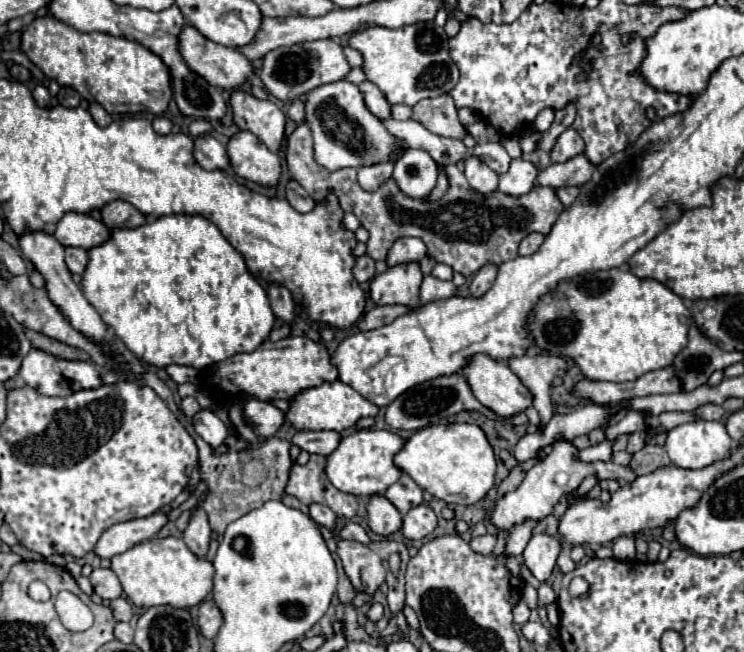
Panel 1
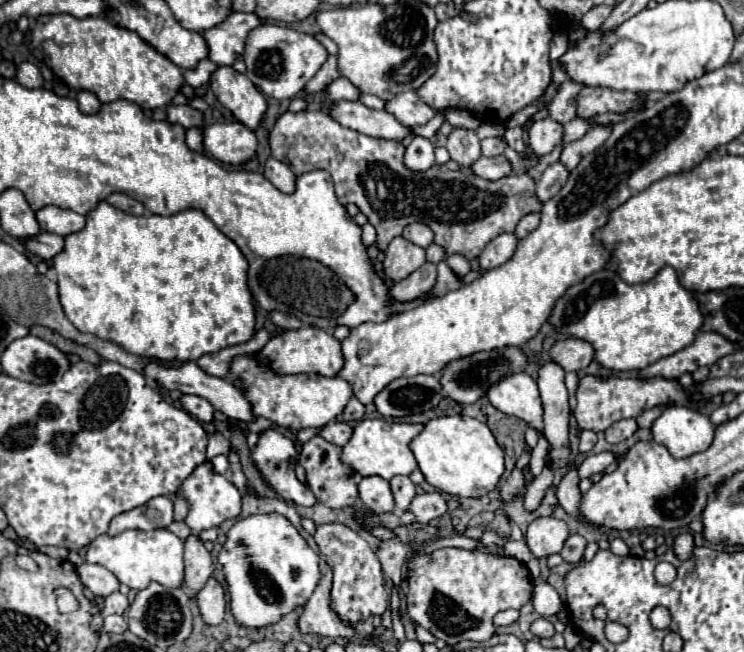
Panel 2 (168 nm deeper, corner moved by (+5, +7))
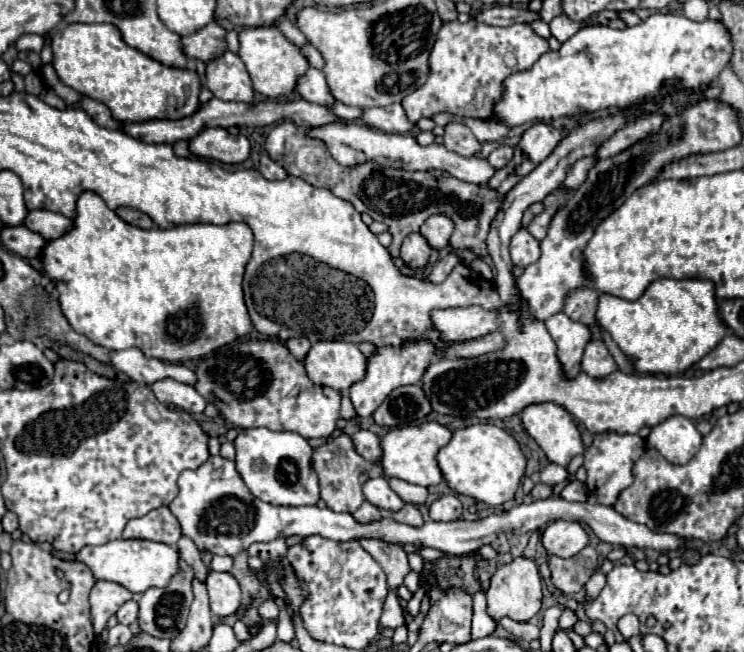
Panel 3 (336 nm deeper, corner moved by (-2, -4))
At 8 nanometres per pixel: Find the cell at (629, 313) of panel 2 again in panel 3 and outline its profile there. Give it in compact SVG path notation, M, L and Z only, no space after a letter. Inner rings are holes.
M658 278L634 302L602 292L598 296L596 320L630 360L636 374L682 374L726 336L710 280Z

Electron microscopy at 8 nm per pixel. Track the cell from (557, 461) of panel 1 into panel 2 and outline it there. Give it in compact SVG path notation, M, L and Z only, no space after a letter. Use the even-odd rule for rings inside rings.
M555 361L539 367L537 385L545 409L545 437L549 441L549 459L553 467L567 465L567 437L569 437L569 395L565 387L565 371Z

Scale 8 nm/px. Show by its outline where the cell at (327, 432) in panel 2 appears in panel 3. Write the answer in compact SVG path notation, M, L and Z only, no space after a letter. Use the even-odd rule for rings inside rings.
M358 430L352 436L352 442L354 442L354 448L356 448L356 452L360 456L364 456L366 460L378 464L382 450L380 450L380 438L374 432L370 432L370 430Z

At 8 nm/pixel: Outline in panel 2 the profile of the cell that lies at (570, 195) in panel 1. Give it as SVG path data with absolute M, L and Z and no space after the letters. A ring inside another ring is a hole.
M561 161L551 163L541 175L541 179L537 181L537 199L545 203L551 197L555 197L561 191L561 187L567 183L567 177L569 177L569 171Z

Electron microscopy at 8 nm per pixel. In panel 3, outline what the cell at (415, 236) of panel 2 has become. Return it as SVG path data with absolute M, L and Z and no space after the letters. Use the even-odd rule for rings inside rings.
M444 214L430 216L430 218L420 226L420 234L428 240L428 246L430 246L432 250L442 250L442 248L446 248L452 230L454 230L454 226L452 226L450 218L446 218Z

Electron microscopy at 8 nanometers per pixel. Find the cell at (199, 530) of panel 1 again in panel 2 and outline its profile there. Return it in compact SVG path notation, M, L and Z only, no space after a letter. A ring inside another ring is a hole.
M191 535L185 543L185 571L183 571L183 587L187 589L189 597L197 597L197 593L203 589L205 581L211 577L215 567L215 561L211 553L203 547L201 541Z

